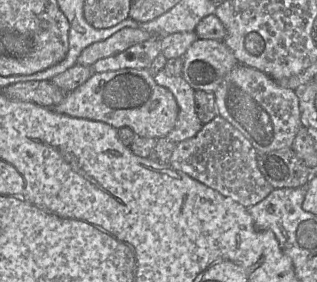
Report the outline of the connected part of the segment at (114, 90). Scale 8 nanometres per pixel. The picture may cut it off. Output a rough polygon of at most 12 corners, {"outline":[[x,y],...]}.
{"outline":[[147,69],[94,73],[47,108],[166,137],[179,112]]}

